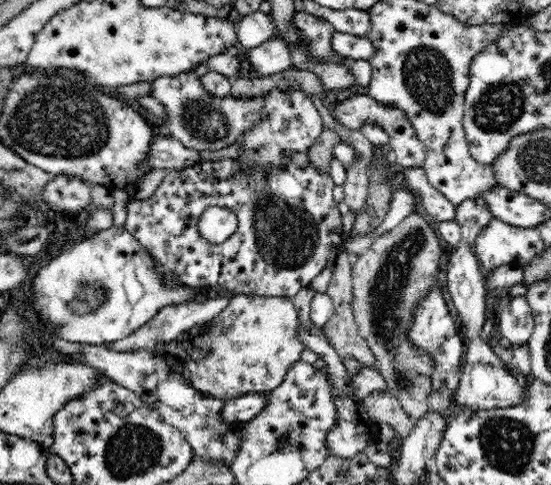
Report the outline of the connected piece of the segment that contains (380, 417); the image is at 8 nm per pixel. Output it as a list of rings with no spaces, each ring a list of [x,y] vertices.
[[[372,390],[370,396],[364,400],[364,408],[378,424],[388,424],[394,428],[394,432],[404,438],[412,432],[414,420],[406,416],[406,412],[400,406],[400,400],[388,390]]]

